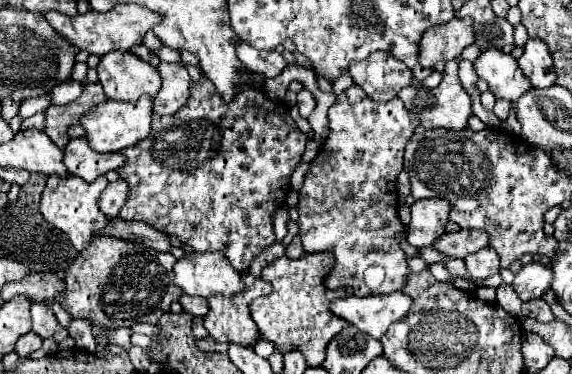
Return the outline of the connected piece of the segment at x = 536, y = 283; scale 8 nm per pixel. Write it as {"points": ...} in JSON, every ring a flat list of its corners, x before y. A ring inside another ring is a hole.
{"points":[[538,262,524,264,512,282,514,292,522,302,540,298,550,288,550,270]]}

